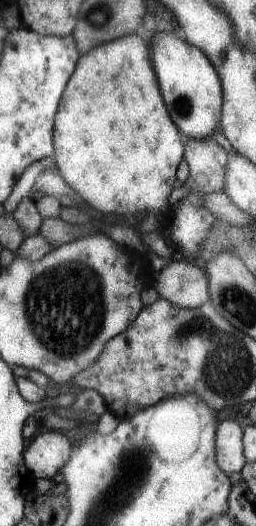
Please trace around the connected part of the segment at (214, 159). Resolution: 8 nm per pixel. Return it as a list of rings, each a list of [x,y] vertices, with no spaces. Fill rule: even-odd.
[[[187,139],[185,159],[189,163],[189,176],[183,187],[171,193],[168,203],[172,208],[191,192],[204,194],[224,193],[230,155],[217,140]]]

